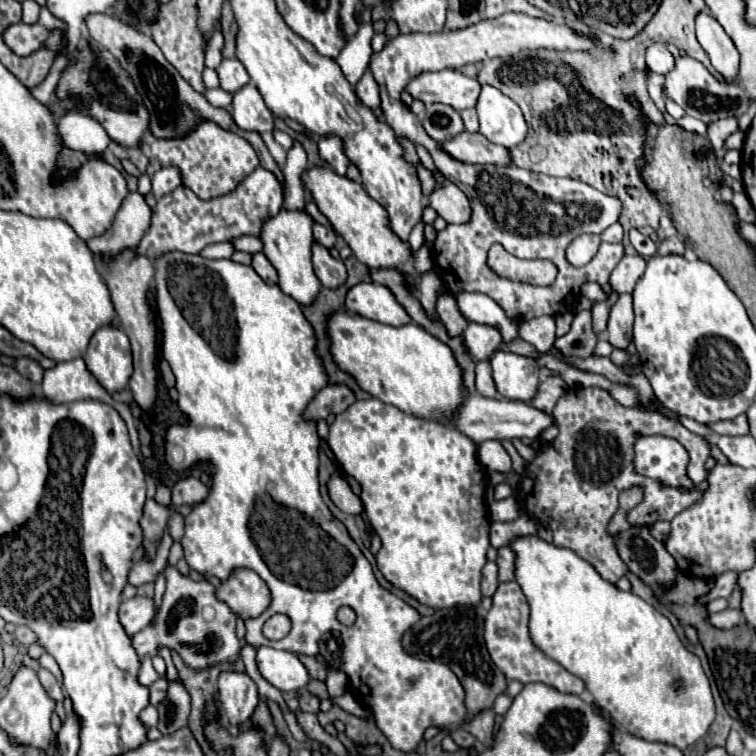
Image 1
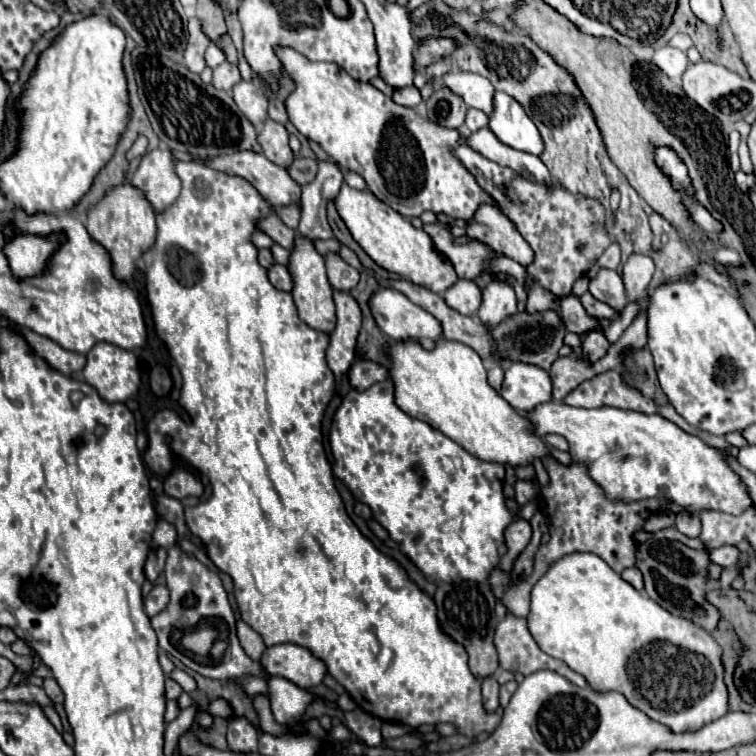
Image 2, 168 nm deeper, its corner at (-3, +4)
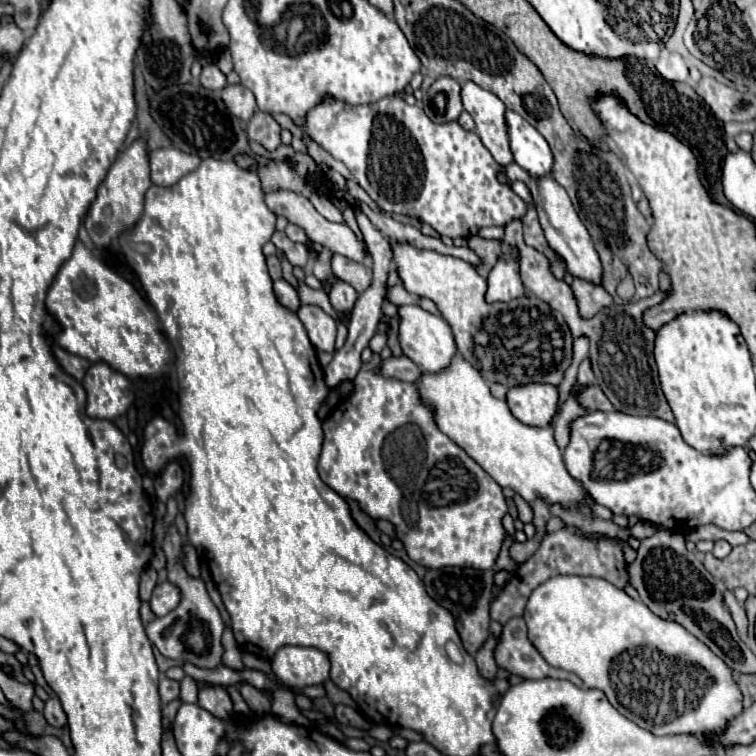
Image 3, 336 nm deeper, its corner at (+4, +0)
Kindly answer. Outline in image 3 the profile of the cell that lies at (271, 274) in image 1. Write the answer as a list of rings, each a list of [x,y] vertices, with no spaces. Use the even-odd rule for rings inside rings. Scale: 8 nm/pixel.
[[[284,279],[274,281],[274,293],[276,293],[278,301],[280,301],[286,309],[290,309],[292,313],[296,313],[296,311],[300,309],[300,297],[298,297],[296,289],[294,289],[288,281],[284,281]]]

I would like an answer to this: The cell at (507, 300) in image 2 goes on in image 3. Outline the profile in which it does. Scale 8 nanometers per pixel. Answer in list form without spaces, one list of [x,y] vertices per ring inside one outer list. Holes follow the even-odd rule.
[[[508,247],[498,259],[498,263],[492,267],[488,275],[488,293],[486,299],[490,303],[494,301],[512,301],[520,295],[524,295],[526,289],[520,279],[518,269],[518,249]]]

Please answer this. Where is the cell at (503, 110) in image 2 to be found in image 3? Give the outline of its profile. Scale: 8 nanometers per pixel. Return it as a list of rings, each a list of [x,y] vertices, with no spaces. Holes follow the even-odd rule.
[[[510,109],[506,111],[506,119],[508,119],[508,135],[514,161],[534,179],[552,175],[554,155],[546,139],[526,119],[522,119],[518,113]]]

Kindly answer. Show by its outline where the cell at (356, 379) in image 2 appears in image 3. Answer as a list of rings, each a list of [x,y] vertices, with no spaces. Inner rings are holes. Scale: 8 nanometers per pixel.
[[[408,357],[384,359],[380,365],[380,371],[386,377],[394,377],[400,381],[412,381],[412,383],[420,381],[420,377],[422,377],[422,369],[414,361],[410,361]]]

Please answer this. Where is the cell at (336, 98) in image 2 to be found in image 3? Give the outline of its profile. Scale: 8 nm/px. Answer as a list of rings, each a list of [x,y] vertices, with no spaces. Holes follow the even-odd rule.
[[[328,97],[308,113],[304,129],[334,159],[348,167],[358,185],[380,209],[416,217],[444,237],[468,239],[476,235],[480,227],[506,225],[510,219],[520,219],[526,213],[522,199],[498,179],[498,175],[504,173],[504,167],[494,161],[492,153],[482,145],[474,131],[462,129],[458,121],[432,123],[420,107],[408,105],[402,97],[384,97],[370,105],[348,105]]]

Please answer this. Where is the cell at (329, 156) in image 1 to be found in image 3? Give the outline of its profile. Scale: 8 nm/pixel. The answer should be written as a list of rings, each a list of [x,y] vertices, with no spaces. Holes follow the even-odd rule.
[[[288,223],[288,227],[286,227],[286,235],[288,235],[288,239],[290,239],[290,241],[296,241],[296,243],[308,243],[306,233],[304,233],[298,225]]]

